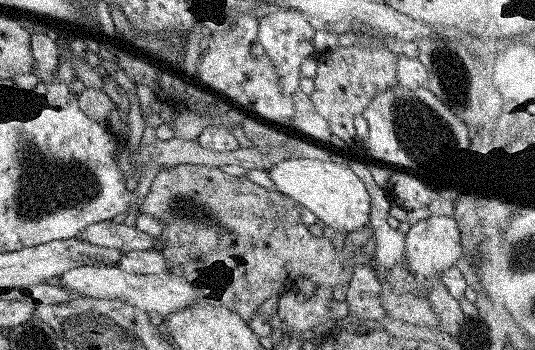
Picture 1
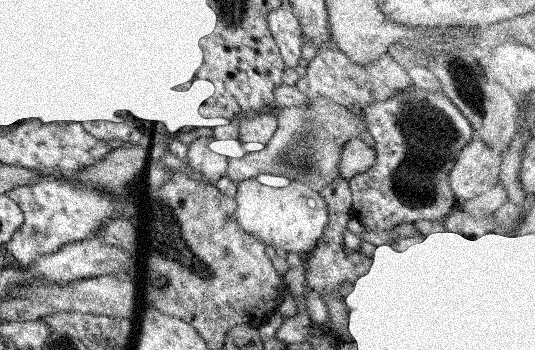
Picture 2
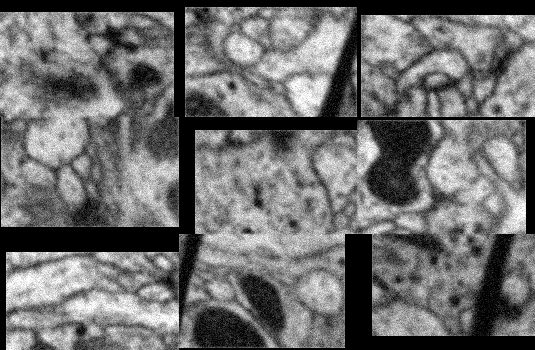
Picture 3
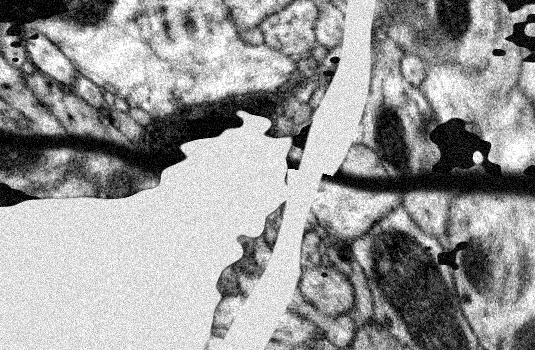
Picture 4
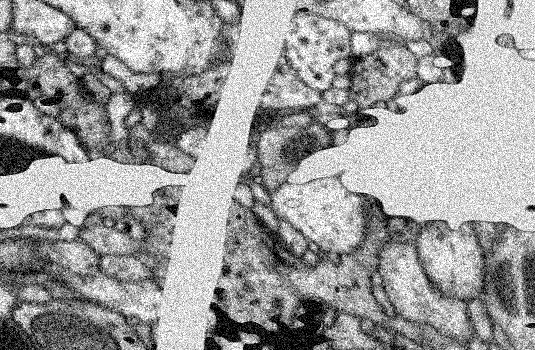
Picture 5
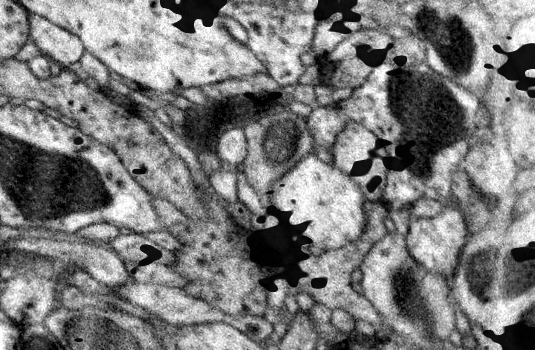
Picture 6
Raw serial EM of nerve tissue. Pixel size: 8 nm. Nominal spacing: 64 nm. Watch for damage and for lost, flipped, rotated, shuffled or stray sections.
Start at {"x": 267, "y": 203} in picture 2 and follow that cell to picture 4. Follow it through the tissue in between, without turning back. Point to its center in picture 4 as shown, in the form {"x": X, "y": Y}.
{"x": 350, "y": 194}

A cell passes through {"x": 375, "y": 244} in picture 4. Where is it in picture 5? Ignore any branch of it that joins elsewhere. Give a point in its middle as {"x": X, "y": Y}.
{"x": 408, "y": 289}

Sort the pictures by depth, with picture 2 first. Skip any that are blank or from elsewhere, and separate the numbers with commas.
2, 3, 1, 5, 6, 4

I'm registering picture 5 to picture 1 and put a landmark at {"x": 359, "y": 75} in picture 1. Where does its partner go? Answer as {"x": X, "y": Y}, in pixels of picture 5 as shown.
{"x": 387, "y": 74}

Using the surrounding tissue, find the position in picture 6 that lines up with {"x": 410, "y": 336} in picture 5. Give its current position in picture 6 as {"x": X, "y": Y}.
{"x": 384, "y": 324}

